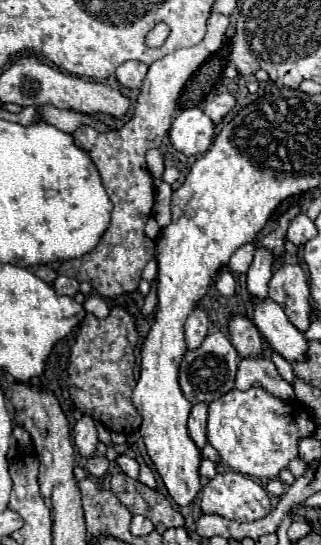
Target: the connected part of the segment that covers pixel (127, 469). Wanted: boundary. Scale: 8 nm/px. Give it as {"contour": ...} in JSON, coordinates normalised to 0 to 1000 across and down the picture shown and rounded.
{"contour":[[[368,837],[361,848],[368,848],[368,855],[380,859],[380,866],[393,873],[405,873],[405,877],[430,873],[430,848],[417,840],[405,840],[405,837]]]}

